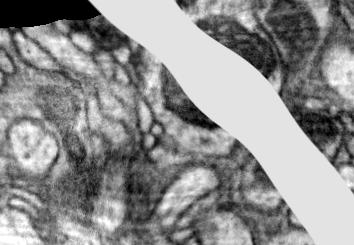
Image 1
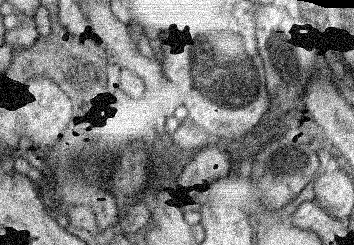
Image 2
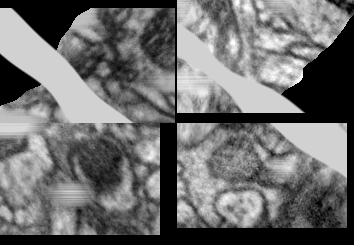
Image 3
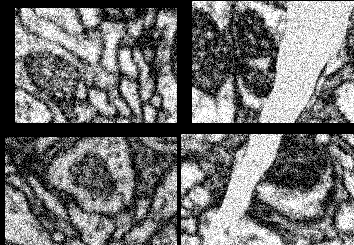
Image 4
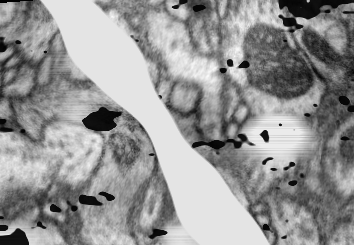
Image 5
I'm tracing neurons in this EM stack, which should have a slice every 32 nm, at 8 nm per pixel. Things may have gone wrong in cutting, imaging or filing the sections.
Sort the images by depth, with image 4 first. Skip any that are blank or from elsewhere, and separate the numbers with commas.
4, 3, 1, 2, 5

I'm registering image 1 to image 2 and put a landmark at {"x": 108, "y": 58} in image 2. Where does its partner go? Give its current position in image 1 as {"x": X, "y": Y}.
{"x": 82, "y": 87}

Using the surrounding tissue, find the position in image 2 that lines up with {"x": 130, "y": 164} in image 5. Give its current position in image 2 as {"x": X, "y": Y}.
{"x": 98, "y": 139}

